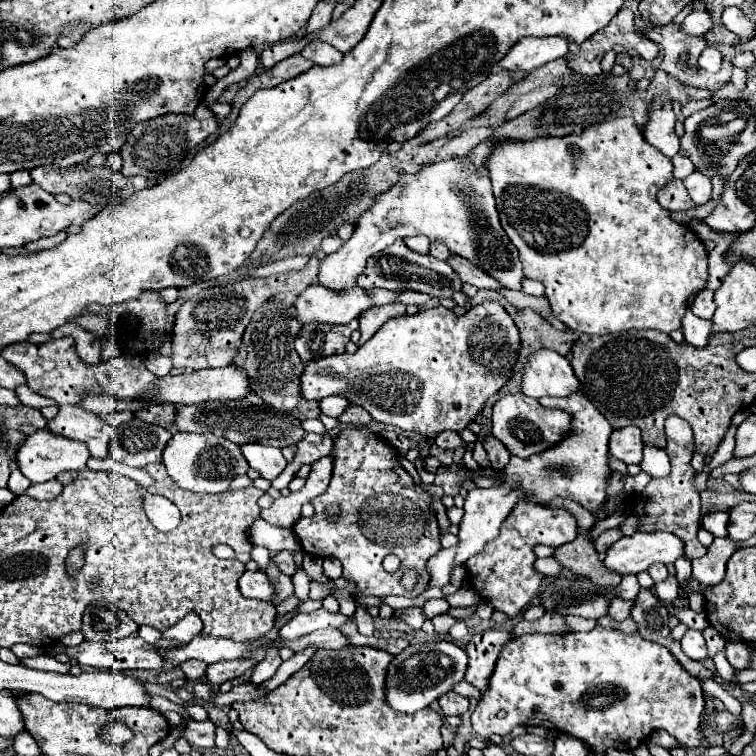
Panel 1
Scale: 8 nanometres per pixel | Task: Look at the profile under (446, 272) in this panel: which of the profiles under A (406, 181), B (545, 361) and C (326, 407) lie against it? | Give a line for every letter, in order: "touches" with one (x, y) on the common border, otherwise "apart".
A: touches (374, 255)
B: apart
C: apart

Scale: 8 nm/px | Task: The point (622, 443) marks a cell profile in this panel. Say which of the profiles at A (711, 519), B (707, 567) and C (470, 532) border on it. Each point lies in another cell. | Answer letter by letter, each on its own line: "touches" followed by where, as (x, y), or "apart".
A: apart
B: apart
C: touches (607, 443)

